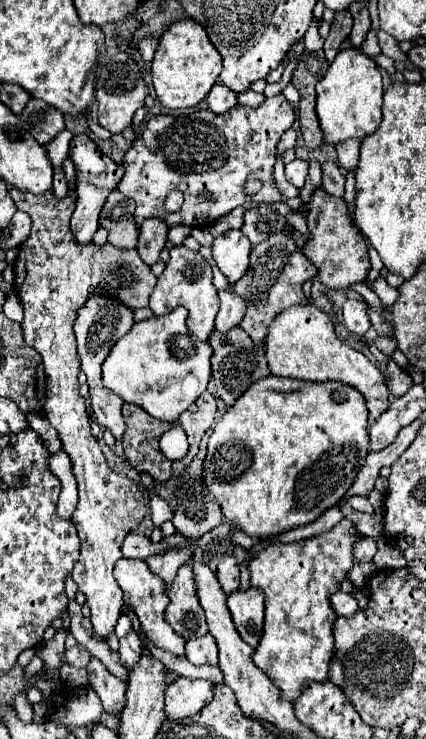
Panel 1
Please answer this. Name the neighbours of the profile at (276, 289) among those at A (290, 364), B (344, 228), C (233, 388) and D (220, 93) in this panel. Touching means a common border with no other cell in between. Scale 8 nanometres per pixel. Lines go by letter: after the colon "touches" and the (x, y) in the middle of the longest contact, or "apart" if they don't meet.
A: touches (277, 316)
B: touches (311, 262)
C: touches (249, 335)
D: apart

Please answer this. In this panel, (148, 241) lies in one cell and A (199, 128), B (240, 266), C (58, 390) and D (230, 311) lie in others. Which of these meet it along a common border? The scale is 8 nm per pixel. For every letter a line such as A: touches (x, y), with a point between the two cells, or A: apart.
A: touches (155, 217)
B: apart
C: touches (142, 258)
D: apart

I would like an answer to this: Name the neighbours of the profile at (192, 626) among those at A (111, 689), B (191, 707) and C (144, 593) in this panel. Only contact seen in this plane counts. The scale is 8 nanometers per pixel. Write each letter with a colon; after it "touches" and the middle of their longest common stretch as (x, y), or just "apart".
A: apart
B: apart
C: touches (167, 621)

